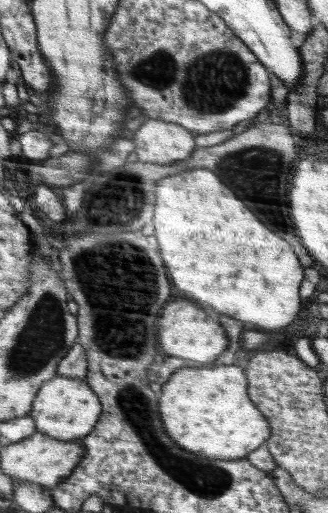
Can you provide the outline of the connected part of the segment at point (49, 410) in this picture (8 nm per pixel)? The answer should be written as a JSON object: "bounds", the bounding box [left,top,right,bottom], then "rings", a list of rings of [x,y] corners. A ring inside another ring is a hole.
{"bounds":[29,374,103,441],"rings":[[[57,374],[39,389],[29,416],[34,420],[35,431],[62,441],[72,441],[86,437],[99,423],[102,413],[103,404],[88,382]]]}

